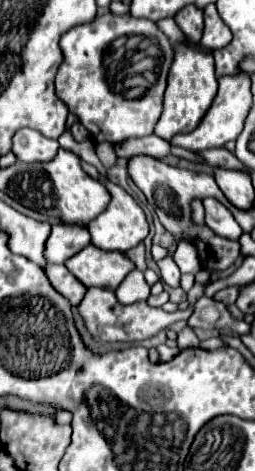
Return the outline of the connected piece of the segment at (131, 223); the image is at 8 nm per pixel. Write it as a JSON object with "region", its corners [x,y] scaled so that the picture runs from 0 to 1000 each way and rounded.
{"region":[[[322,344],[322,357],[361,378],[376,378],[384,386],[400,386],[416,395],[416,403],[431,408],[431,416],[439,416],[431,420],[431,433],[416,437],[416,446],[345,476],[345,493],[361,501],[361,518],[384,522],[384,527],[400,527],[400,531],[455,531],[455,535],[494,535],[494,531],[525,527],[533,518],[549,518],[580,501],[580,471],[573,471],[573,454],[557,450],[557,442],[525,429],[525,420],[486,399],[455,395],[424,378],[408,378],[369,352]]]}

